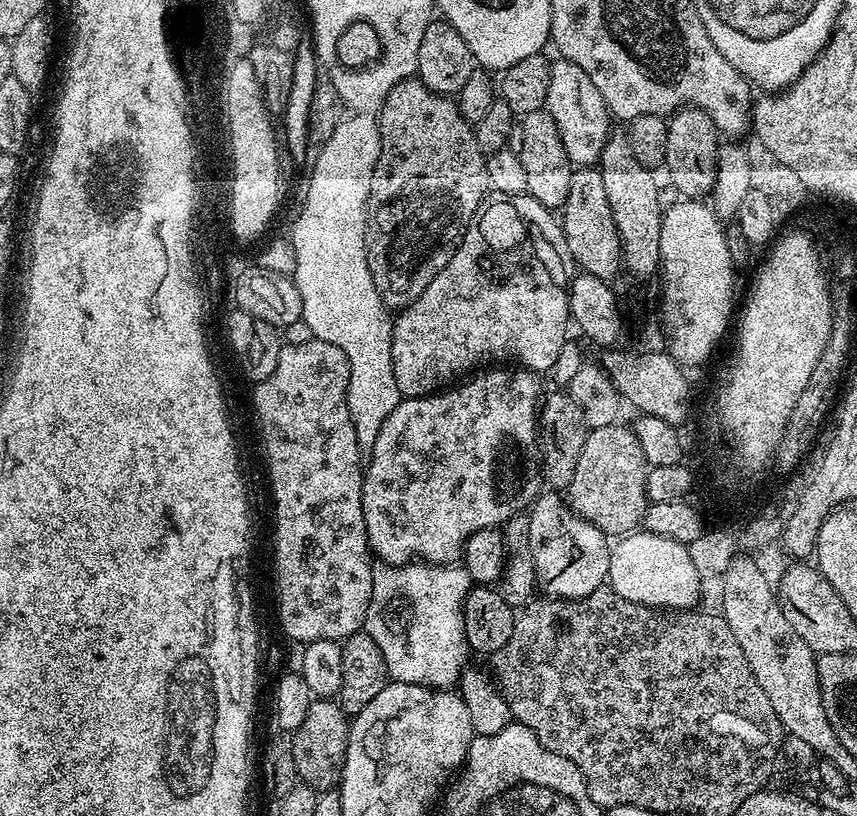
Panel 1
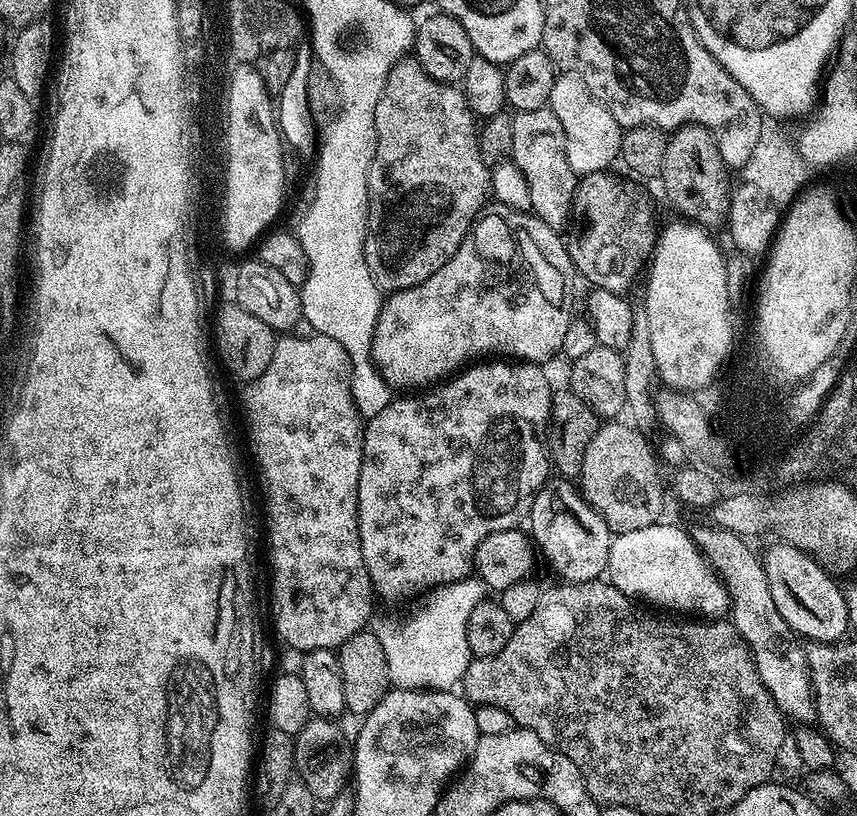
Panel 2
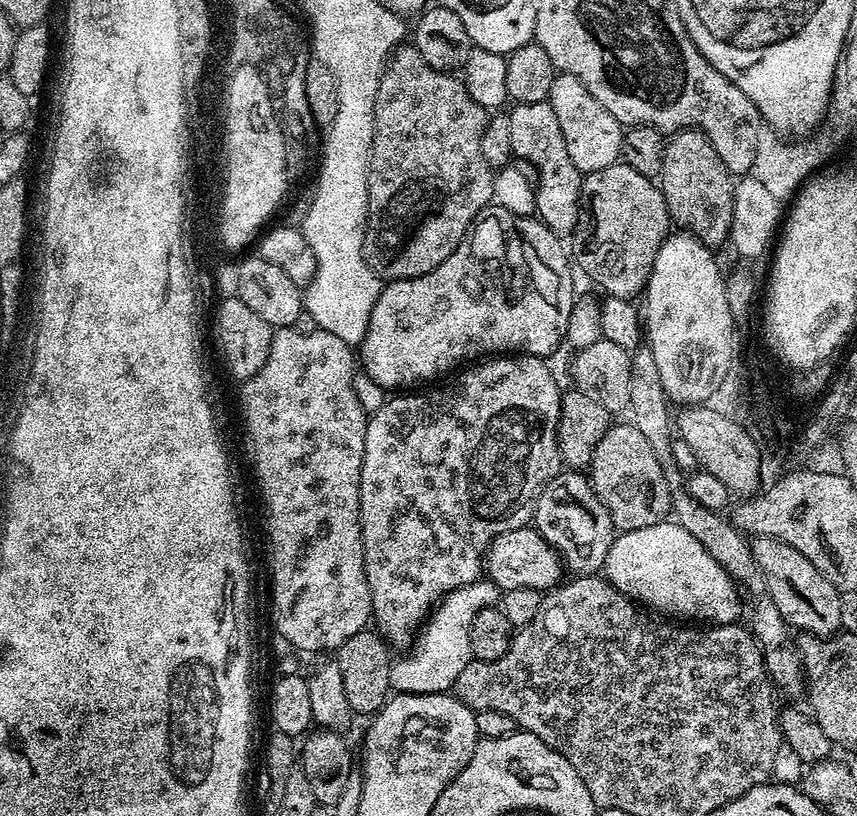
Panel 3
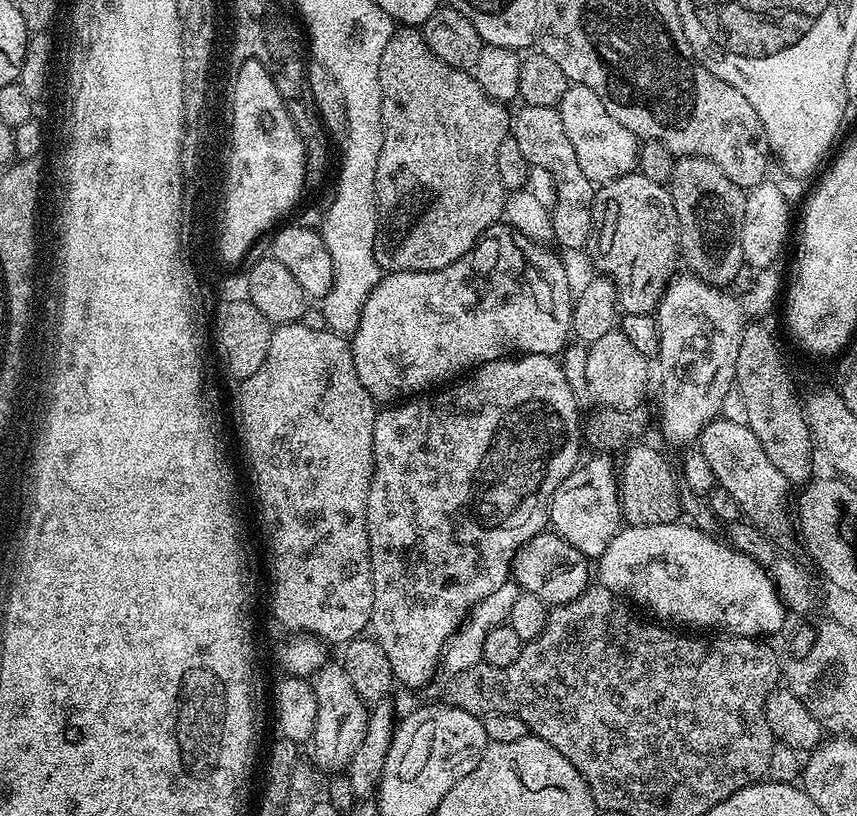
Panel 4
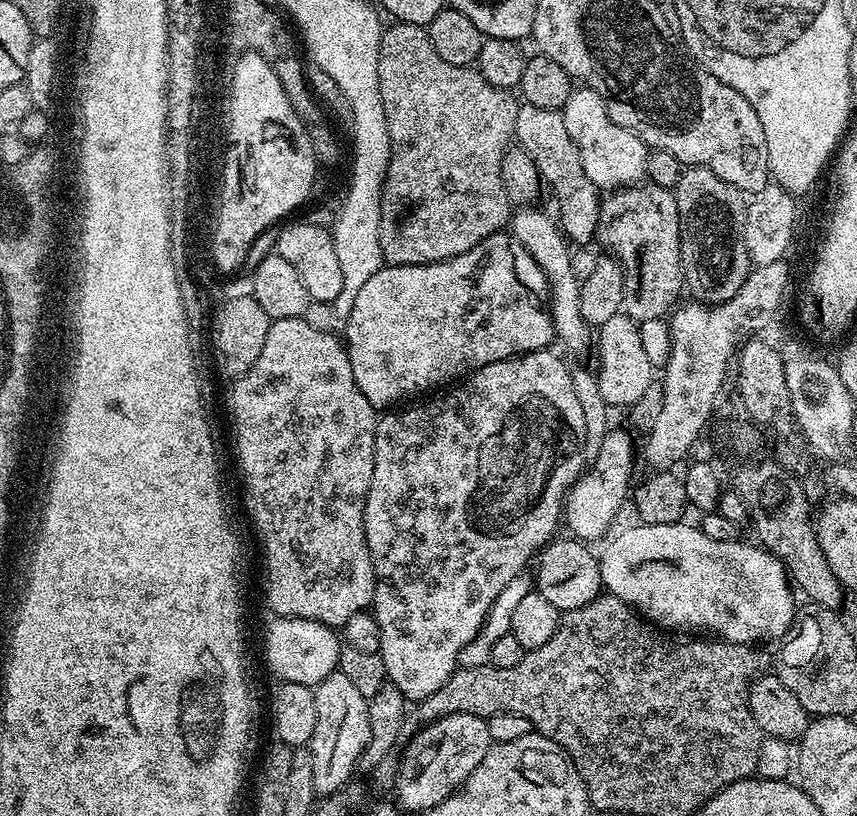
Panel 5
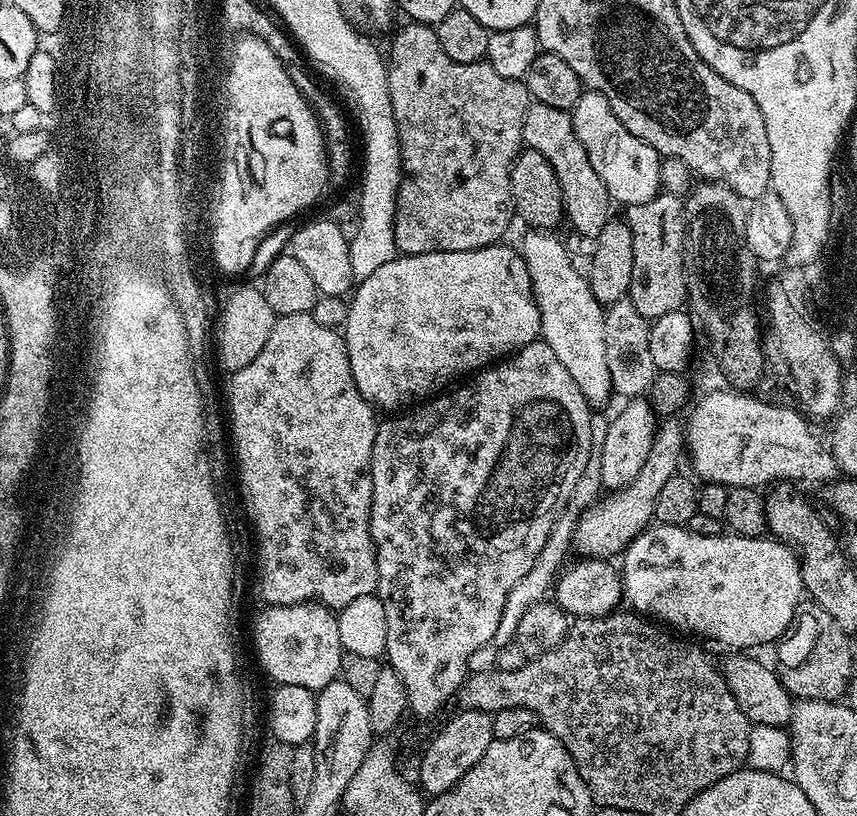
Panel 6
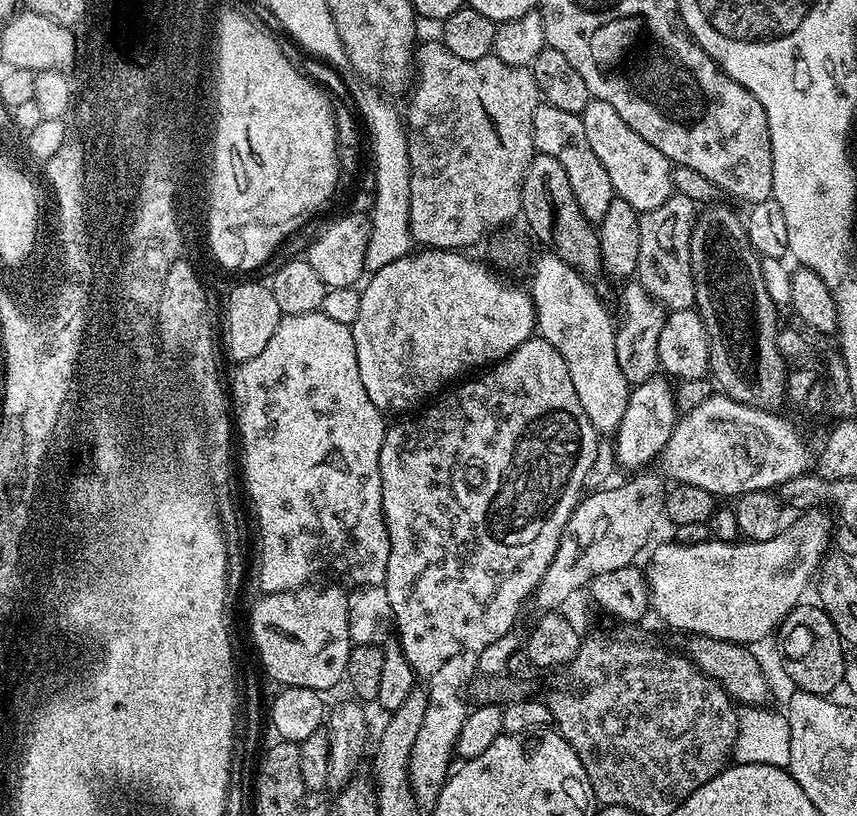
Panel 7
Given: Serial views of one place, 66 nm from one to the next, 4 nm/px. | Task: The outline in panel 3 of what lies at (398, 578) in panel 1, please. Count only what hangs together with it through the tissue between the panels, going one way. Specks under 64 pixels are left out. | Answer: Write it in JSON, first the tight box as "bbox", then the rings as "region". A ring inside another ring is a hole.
{"bbox":[392,578,500,694],"region":[[[487,578],[470,586],[454,590],[436,605],[431,616],[419,629],[411,645],[408,660],[397,659],[392,665],[392,687],[400,694],[434,694],[448,692],[455,685],[458,674],[473,659],[470,630],[481,612],[499,605],[500,587]]]}

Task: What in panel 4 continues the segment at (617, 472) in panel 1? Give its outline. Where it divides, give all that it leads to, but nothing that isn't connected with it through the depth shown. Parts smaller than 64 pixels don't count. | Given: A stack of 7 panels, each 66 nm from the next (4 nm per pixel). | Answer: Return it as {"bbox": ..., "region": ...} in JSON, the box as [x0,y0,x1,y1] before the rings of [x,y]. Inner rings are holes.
{"bbox":[618,442,681,526],"region":[[[644,442],[627,445],[628,453],[618,464],[618,487],[620,490],[620,515],[629,525],[654,526],[675,524],[681,519],[680,488],[678,480],[672,477],[672,468],[656,448]]]}

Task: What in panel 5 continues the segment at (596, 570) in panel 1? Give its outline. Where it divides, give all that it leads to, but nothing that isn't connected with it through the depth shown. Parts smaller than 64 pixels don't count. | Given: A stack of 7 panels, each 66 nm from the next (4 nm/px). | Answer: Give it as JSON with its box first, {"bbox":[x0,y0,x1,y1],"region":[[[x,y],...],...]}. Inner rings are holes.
{"bbox":[563,431,638,542],"region":[[[608,431],[597,460],[587,465],[586,470],[573,482],[564,498],[563,523],[565,525],[568,523],[568,528],[572,531],[569,533],[581,542],[600,539],[603,541],[609,535],[608,527],[615,522],[624,499],[627,496],[629,499],[630,489],[633,487],[632,463],[635,462],[636,456],[638,460],[638,448],[632,445],[633,433],[628,432]],[[628,487],[630,487],[629,492]]]}

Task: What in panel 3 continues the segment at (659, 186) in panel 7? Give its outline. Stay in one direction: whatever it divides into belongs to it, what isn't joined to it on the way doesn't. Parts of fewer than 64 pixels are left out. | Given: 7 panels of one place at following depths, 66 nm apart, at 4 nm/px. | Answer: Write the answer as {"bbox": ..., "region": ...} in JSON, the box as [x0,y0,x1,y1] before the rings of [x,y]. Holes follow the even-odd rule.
{"bbox":[547,75,625,173],"region":[[[557,75],[547,103],[552,105],[554,115],[558,118],[558,127],[562,130],[562,138],[566,138],[566,150],[570,150],[570,158],[574,158],[574,166],[578,166],[580,173],[600,172],[621,159],[625,129],[614,118],[614,114],[610,114],[610,110],[606,110],[606,106],[602,106],[602,102],[598,102],[598,98],[594,98],[594,94],[590,94],[590,90],[578,82],[578,78]]]}

